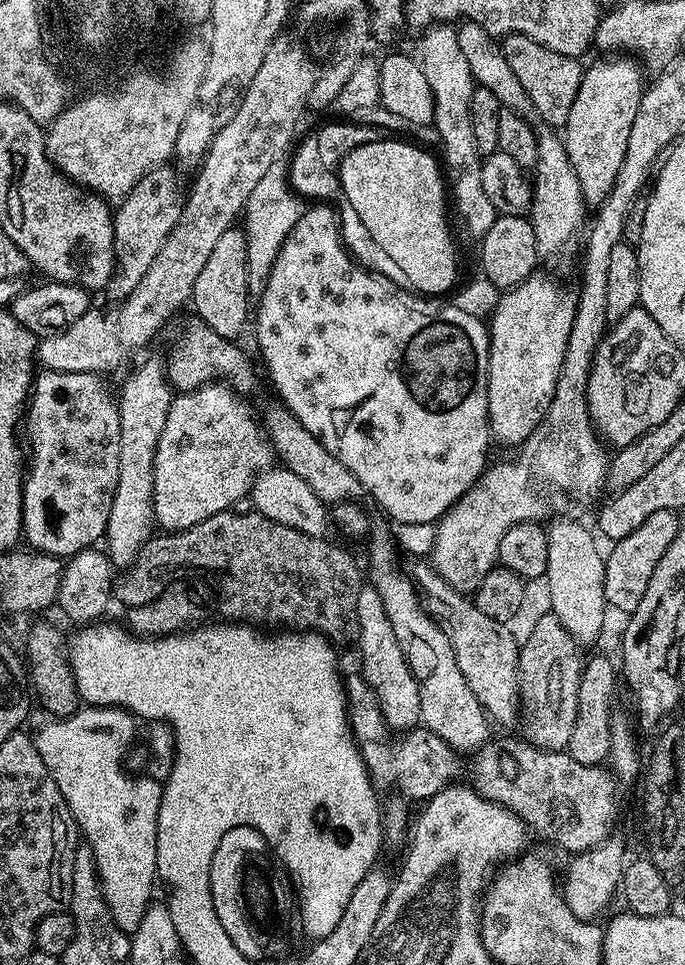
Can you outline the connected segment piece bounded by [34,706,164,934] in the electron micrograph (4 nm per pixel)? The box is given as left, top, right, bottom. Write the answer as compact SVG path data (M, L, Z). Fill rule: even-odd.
M82 706L72 716L48 718L45 721L45 724L34 732L38 754L42 754L46 770L50 770L58 790L62 790L66 806L70 806L70 814L76 820L79 835L92 847L96 877L100 880L100 889L114 922L124 932L133 934L138 930L149 905L153 903L152 887L158 884L156 839L158 810L164 793L161 781L154 780L147 774L129 774L126 771L124 763L128 750L137 739L137 721L131 712L123 708L95 706Z

